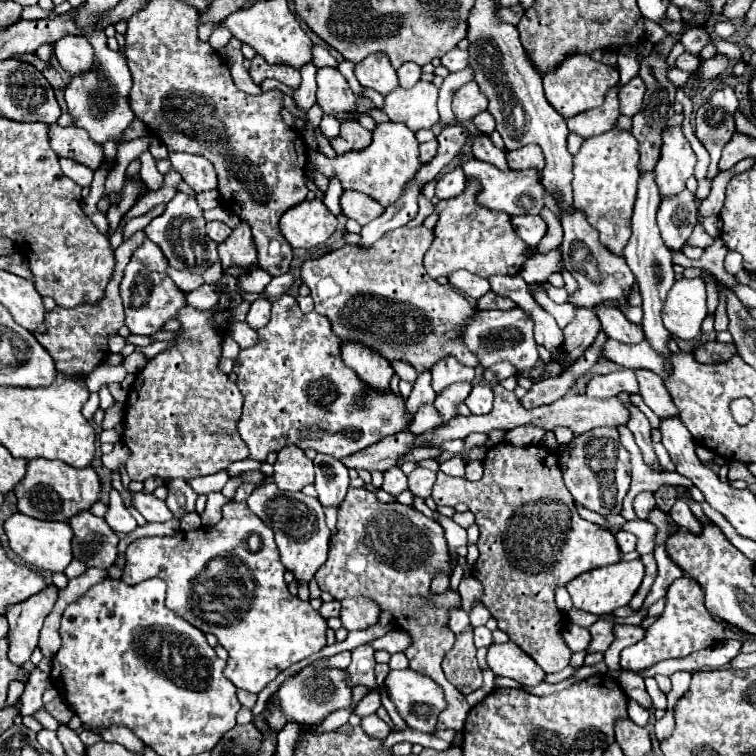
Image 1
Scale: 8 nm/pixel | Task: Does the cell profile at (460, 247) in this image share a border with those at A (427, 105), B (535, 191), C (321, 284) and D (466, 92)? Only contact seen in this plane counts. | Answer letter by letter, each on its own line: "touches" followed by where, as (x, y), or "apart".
A: apart
B: touches (483, 206)
C: touches (425, 254)
D: apart

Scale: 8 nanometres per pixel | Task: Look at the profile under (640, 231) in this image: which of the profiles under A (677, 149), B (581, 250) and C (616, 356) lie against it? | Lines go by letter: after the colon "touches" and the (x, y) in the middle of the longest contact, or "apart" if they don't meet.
A: touches (656, 185)
B: touches (629, 268)
C: touches (656, 353)

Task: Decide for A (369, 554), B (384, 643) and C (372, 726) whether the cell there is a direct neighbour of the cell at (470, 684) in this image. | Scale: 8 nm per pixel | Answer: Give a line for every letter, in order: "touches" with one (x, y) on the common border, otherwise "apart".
A: touches (445, 674)
B: apart
C: apart

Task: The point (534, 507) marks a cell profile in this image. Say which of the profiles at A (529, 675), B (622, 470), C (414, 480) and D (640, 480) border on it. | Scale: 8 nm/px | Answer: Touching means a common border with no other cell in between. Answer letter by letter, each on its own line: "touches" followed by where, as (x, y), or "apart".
A: touches (528, 655)
B: touches (565, 485)
C: touches (434, 483)
D: apart

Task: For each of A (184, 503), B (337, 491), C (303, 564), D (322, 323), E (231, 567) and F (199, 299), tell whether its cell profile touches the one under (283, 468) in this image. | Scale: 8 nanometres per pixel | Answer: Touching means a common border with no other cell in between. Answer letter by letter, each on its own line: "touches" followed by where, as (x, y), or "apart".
A: apart
B: touches (314, 470)
C: touches (284, 489)
D: touches (292, 444)
E: apart
F: apart

